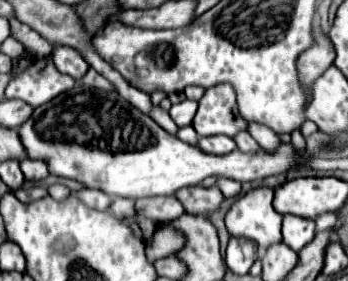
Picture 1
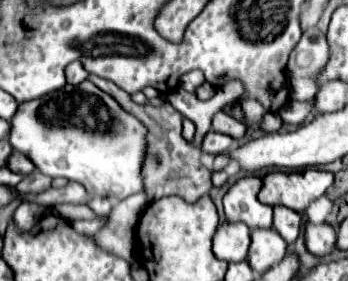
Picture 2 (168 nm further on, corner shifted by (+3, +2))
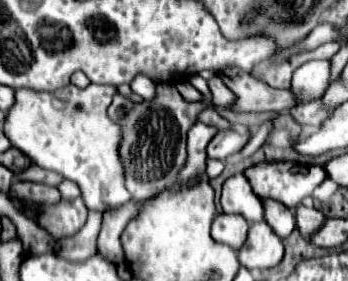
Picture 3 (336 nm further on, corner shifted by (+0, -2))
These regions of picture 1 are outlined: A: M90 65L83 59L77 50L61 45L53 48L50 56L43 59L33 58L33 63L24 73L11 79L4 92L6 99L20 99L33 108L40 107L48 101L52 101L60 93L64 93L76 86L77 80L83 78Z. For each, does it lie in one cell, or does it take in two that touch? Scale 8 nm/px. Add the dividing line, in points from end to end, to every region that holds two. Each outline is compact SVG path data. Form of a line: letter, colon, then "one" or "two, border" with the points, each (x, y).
A: two, border (50, 55), (52, 63), (58, 70), (76, 80)

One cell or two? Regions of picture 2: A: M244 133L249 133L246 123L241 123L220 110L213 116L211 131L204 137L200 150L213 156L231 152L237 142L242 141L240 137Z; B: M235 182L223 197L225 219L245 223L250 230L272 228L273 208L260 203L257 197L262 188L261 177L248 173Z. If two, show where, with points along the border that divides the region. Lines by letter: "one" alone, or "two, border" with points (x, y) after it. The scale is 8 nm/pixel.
A: two, border (211, 130), (228, 134), (237, 141)
B: one

